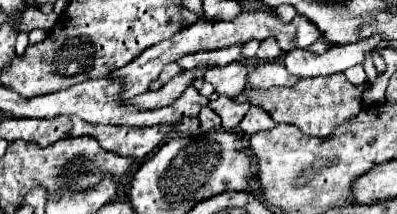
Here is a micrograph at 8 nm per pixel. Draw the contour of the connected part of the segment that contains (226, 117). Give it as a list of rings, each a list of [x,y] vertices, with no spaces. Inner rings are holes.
[[[218,96],[214,100],[208,102],[208,108],[212,108],[220,118],[222,118],[222,126],[232,130],[232,128],[238,128],[240,120],[244,118],[244,114],[248,112],[250,104],[238,104],[230,98],[224,98],[224,96]]]

